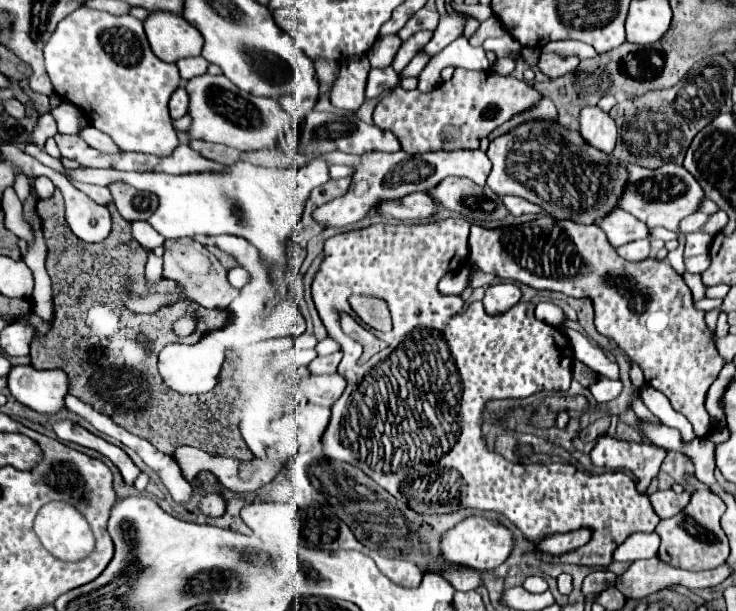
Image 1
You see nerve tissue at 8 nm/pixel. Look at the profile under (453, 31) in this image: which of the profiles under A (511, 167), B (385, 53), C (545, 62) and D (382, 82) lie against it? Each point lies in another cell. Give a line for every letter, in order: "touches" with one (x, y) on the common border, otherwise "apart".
A: apart
B: apart
C: apart
D: apart

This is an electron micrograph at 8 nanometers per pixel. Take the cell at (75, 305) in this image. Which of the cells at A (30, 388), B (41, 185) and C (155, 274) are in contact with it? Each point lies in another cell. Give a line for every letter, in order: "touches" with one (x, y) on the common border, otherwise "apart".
A: touches (55, 368)
B: touches (46, 198)
C: touches (144, 271)

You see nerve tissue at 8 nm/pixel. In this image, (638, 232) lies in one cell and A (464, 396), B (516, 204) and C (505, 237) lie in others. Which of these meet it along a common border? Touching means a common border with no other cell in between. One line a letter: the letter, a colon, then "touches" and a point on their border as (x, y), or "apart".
A: apart
B: apart
C: touches (605, 235)

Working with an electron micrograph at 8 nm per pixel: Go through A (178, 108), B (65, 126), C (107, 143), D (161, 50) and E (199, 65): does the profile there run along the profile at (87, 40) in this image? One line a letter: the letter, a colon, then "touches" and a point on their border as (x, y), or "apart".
A: touches (168, 103)
B: touches (75, 105)
C: touches (107, 135)
D: touches (151, 48)
E: touches (178, 72)

